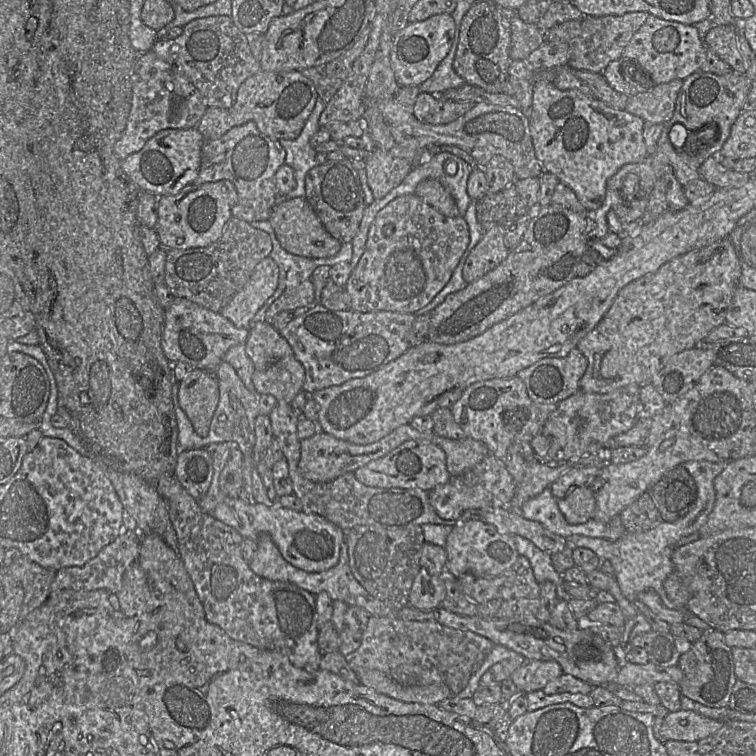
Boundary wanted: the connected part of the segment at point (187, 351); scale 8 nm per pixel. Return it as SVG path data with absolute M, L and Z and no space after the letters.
M174 298L165 309L161 346L171 363L185 362L206 371L217 370L226 352L235 345L245 344L250 329L237 328L219 312L213 312L186 298Z

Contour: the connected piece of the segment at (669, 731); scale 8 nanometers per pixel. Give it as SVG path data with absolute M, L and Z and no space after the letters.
M680 709L668 712L659 729L661 740L696 741L715 733L723 720L703 716L693 710Z

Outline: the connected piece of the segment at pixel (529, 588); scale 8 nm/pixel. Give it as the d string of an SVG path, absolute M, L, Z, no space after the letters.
M518 555L514 564L498 576L482 578L463 574L457 581L463 594L476 604L491 599L538 598L540 594L540 585L530 562L522 555Z

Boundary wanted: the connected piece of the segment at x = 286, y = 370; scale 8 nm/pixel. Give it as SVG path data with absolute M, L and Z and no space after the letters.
M294 355L280 359L265 370L256 370L252 375L257 393L273 395L289 404L302 390L304 380L304 366Z

